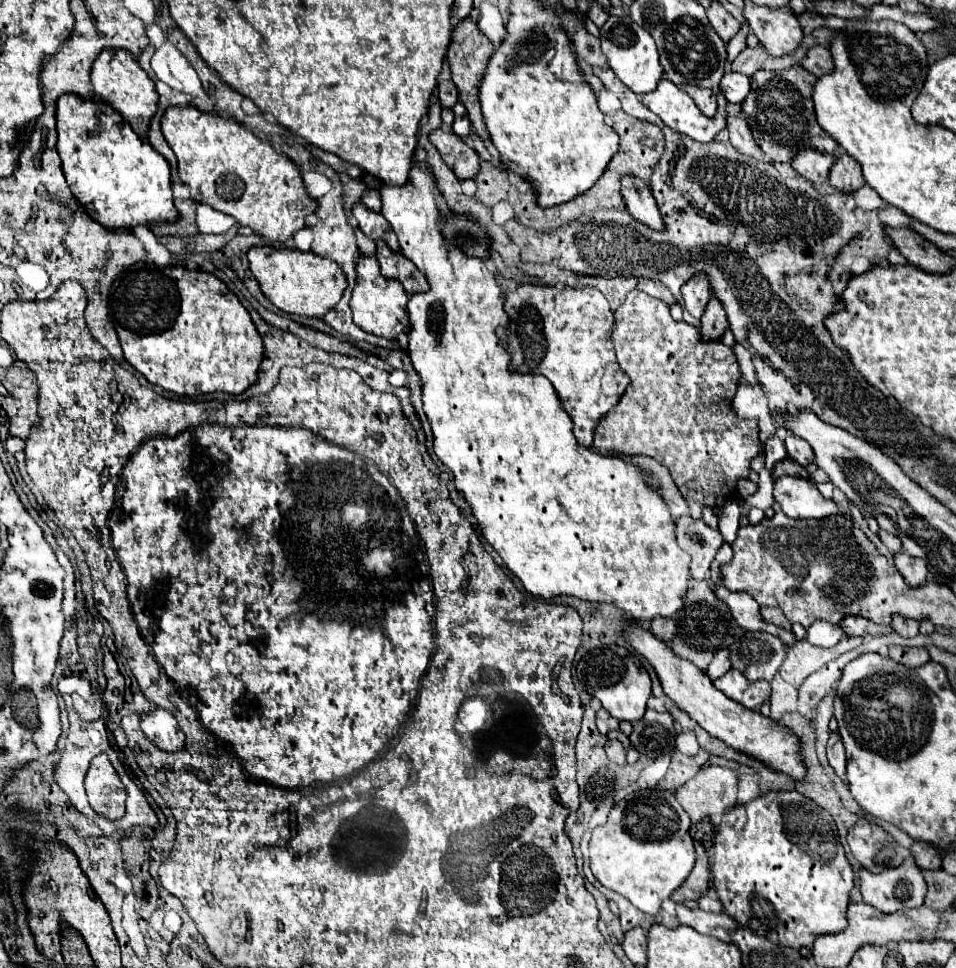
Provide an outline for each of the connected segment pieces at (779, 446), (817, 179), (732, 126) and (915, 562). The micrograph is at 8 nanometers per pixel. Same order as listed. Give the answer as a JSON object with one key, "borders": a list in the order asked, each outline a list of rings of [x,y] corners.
{"borders":[[[[769,439],[767,445],[765,445],[765,467],[769,473],[773,473],[775,465],[779,461],[783,461],[787,457],[787,451],[785,451],[785,443],[779,441],[779,439]]],[[[805,149],[799,151],[797,157],[791,161],[791,167],[807,181],[821,185],[827,181],[829,177],[829,169],[835,163],[833,155],[821,155],[821,151],[813,151],[813,149]]],[[[735,111],[733,117],[727,115],[727,127],[729,127],[729,133],[731,133],[731,145],[735,149],[739,149],[741,153],[757,159],[757,161],[763,161],[763,163],[775,163],[771,159],[765,157],[765,153],[757,147],[757,141],[753,139],[753,131],[751,127],[745,123],[743,117],[739,117],[739,113]]],[[[901,551],[895,555],[895,567],[901,571],[903,579],[911,585],[911,587],[919,587],[921,583],[927,581],[927,567],[925,567],[925,561],[923,559],[917,559],[917,557],[911,557],[909,553]]]]}

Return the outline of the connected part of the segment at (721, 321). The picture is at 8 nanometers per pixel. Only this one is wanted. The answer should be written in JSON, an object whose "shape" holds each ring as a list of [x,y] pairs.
{"shape":[[[711,297],[705,311],[703,311],[703,315],[701,315],[701,337],[705,341],[721,339],[721,335],[727,327],[729,327],[729,323],[727,323],[725,309],[721,307],[719,299]]]}

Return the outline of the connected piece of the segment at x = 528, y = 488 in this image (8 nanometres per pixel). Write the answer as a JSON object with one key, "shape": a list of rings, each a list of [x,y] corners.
{"shape":[[[413,161],[413,167],[409,171],[409,181],[399,187],[391,187],[381,183],[379,187],[381,195],[381,213],[383,217],[391,223],[399,245],[401,253],[411,259],[425,275],[429,281],[429,291],[425,293],[415,293],[409,297],[409,359],[413,361],[415,371],[421,375],[423,381],[423,409],[425,415],[431,423],[433,429],[433,451],[435,455],[447,465],[453,475],[455,475],[455,487],[459,493],[465,495],[467,503],[473,507],[473,515],[477,519],[477,525],[481,527],[485,539],[489,545],[503,557],[505,565],[521,579],[523,587],[537,597],[551,599],[559,595],[573,595],[585,601],[595,601],[595,603],[611,603],[619,609],[623,609],[627,615],[641,619],[641,621],[653,621],[657,615],[663,617],[673,617],[679,609],[683,609],[683,597],[687,593],[687,581],[689,581],[689,553],[677,547],[675,541],[675,521],[669,515],[669,507],[665,507],[665,501],[661,499],[661,493],[657,491],[657,485],[651,481],[651,475],[645,473],[641,467],[637,467],[631,461],[625,461],[621,457],[603,457],[591,447],[583,447],[577,443],[573,435],[573,423],[569,415],[561,409],[561,403],[557,399],[557,393],[549,379],[543,375],[513,375],[509,371],[509,353],[505,347],[505,341],[497,337],[497,327],[509,327],[509,315],[503,309],[505,307],[505,295],[503,289],[497,283],[497,277],[487,269],[485,261],[479,257],[467,257],[461,253],[461,249],[453,243],[449,243],[443,237],[443,213],[437,207],[437,183],[433,181],[433,171],[427,167],[421,167],[419,161]]]}

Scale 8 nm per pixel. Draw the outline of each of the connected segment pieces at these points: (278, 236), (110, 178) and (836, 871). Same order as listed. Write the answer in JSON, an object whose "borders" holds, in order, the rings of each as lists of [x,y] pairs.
{"borders":[[[[191,105],[169,107],[161,119],[161,131],[177,155],[179,179],[189,187],[191,199],[231,215],[257,235],[271,241],[287,241],[305,227],[305,217],[317,209],[317,203],[303,187],[295,163],[235,119],[205,113]]],[[[61,95],[57,101],[57,151],[63,161],[63,173],[73,197],[87,209],[87,213],[107,229],[127,229],[151,221],[175,221],[177,209],[173,205],[169,163],[149,143],[145,143],[121,119],[121,113],[99,99],[81,99],[79,95]]],[[[771,791],[745,805],[733,807],[713,839],[713,885],[723,909],[757,935],[769,937],[791,949],[813,949],[817,935],[829,935],[847,927],[849,893],[855,885],[853,869],[845,857],[833,817],[815,801],[797,791]]]]}

